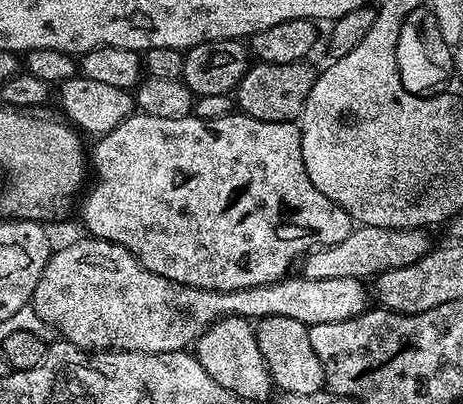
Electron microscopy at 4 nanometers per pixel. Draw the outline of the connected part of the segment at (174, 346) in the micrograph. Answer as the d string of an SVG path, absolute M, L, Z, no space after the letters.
M84 237L61 247L50 254L37 284L33 289L31 308L64 342L73 343L82 351L138 351L139 353L171 353L184 351L201 335L210 323L224 315L238 315L250 321L267 317L291 317L311 328L327 325L331 321L347 321L370 310L371 295L365 292L366 284L351 277L326 277L323 281L300 273L251 288L234 291L199 289L159 277L151 273L125 247L115 245L106 239Z

